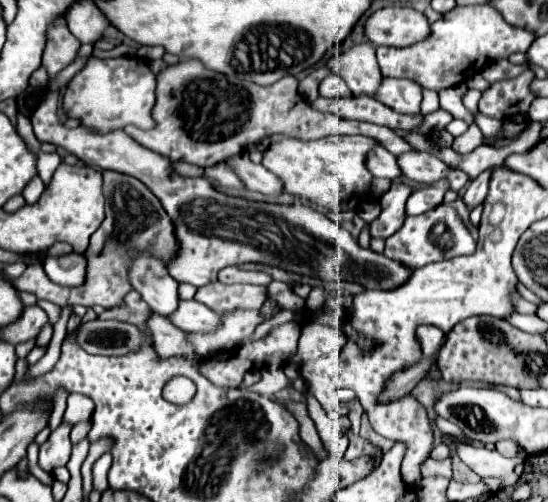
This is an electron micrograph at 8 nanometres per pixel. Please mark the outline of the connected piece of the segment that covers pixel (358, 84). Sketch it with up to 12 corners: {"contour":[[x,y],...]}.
{"contour":[[362,42],[330,66],[354,96],[374,98],[382,84],[374,46]]}

